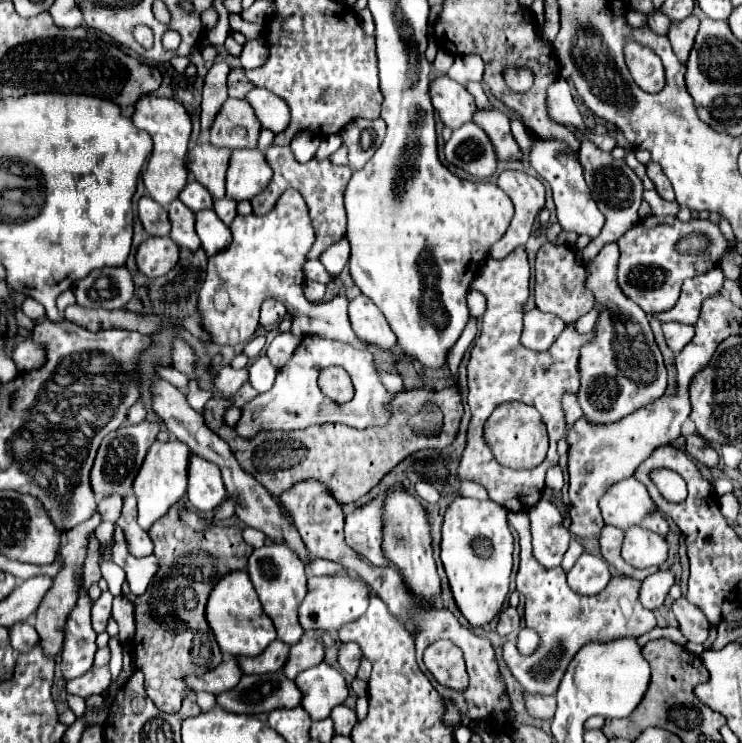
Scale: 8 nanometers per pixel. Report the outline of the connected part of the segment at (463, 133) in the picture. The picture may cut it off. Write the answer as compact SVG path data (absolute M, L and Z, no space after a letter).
M465 123L455 129L445 143L445 159L467 169L477 179L487 179L497 171L497 155L491 139L477 123Z

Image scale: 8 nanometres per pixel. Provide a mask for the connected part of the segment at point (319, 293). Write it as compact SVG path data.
M306 281L304 285L305 297L311 301L316 302L323 298L326 291L326 285L317 281Z

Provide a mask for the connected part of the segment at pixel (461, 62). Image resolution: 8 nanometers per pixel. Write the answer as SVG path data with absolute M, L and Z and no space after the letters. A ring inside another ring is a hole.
M461 55L455 59L455 63L447 75L461 85L467 85L469 81L481 81L483 59L479 59L477 55Z

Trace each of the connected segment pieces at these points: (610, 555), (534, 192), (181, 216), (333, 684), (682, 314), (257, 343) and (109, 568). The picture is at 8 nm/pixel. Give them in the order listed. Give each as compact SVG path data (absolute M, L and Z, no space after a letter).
M603 527L601 537L599 537L599 545L601 545L601 553L603 559L613 565L621 575L625 577L635 577L639 581L643 581L645 577L649 577L653 571L633 571L631 565L627 565L621 557L621 541L623 541L623 531L615 529L615 527Z
M503 171L499 175L499 187L511 197L515 205L515 217L511 219L507 233L489 251L489 257L503 259L503 255L527 243L535 215L545 205L545 187L537 177L523 171Z
M179 199L169 205L169 219L171 219L171 239L183 249L197 251L201 247L201 241L195 233L195 213L185 207Z
M325 661L301 671L295 683L303 691L301 705L311 715L313 721L321 721L329 717L331 709L347 699L345 677Z
M713 267L711 271L691 277L683 283L681 289L681 297L675 303L675 307L671 307L669 311L663 313L655 313L653 317L659 323L667 323L667 321L677 321L677 323L687 323L687 325L695 325L697 317L699 317L699 307L703 303L705 297L721 291L725 281L725 275L721 271L721 267Z
M257 335L257 337L253 337L247 345L245 345L245 355L249 357L249 359L257 359L259 355L261 355L261 351L263 351L263 347L265 347L265 335Z
M101 559L101 573L103 573L103 579L109 583L109 593L113 597L121 595L121 585L125 581L125 571L119 569L113 561Z

